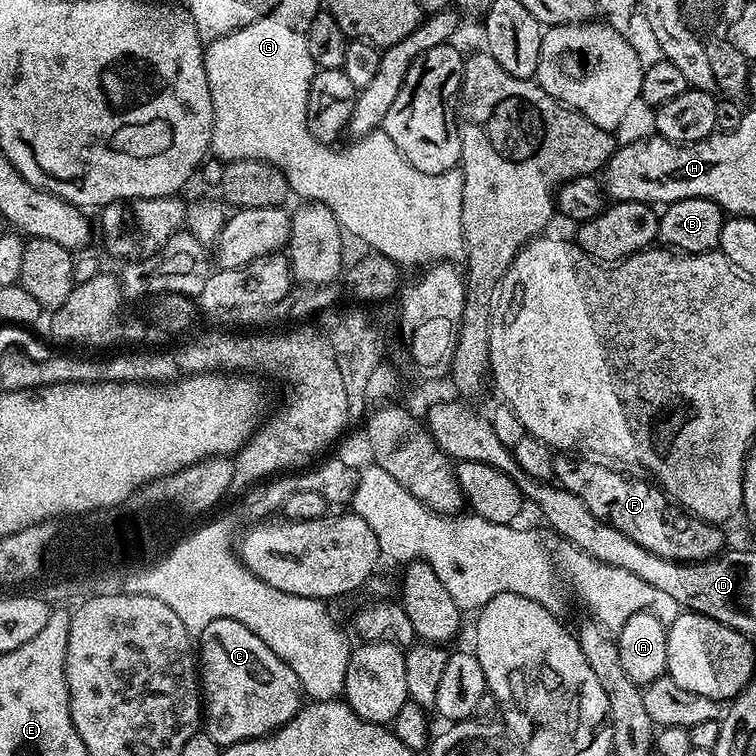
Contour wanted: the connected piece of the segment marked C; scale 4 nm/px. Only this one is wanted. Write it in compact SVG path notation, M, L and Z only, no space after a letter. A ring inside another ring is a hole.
M214 619L198 636L202 726L221 748L276 731L304 704L300 679L252 630L234 619Z

